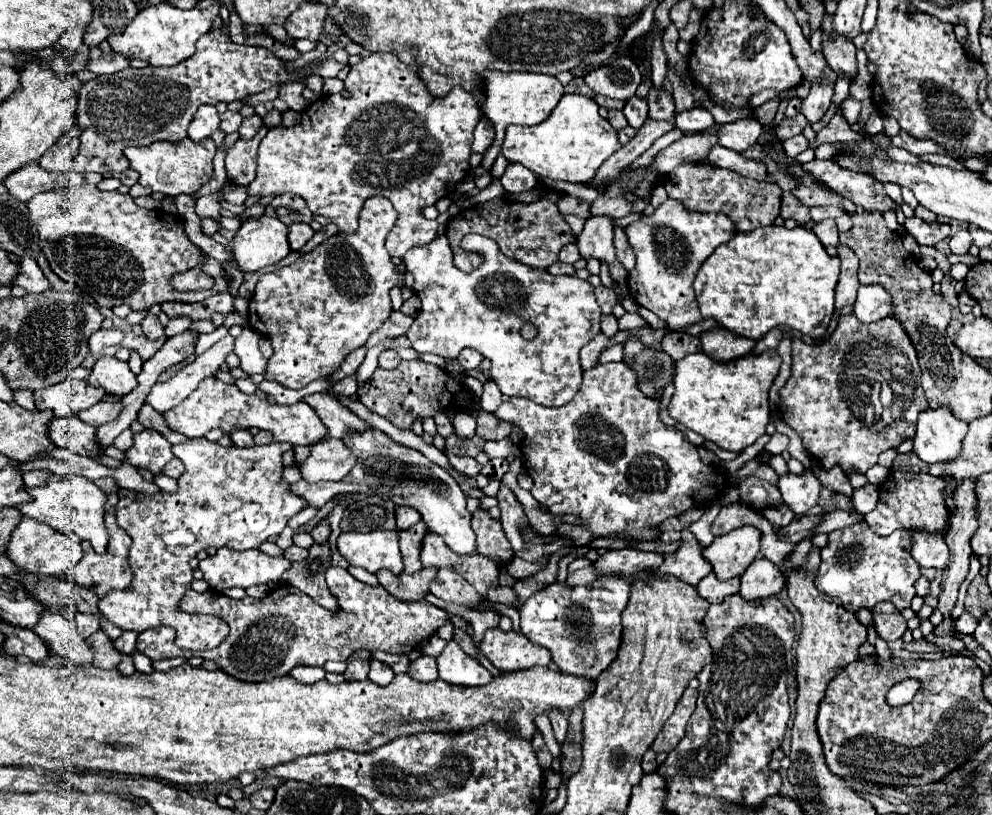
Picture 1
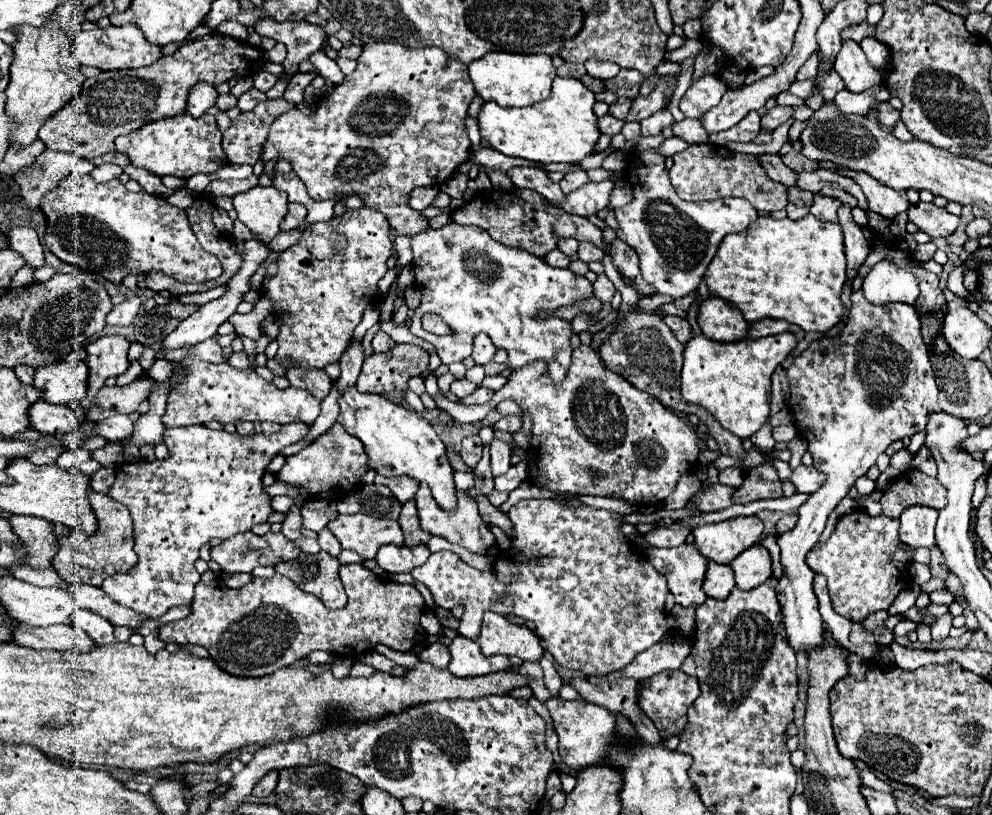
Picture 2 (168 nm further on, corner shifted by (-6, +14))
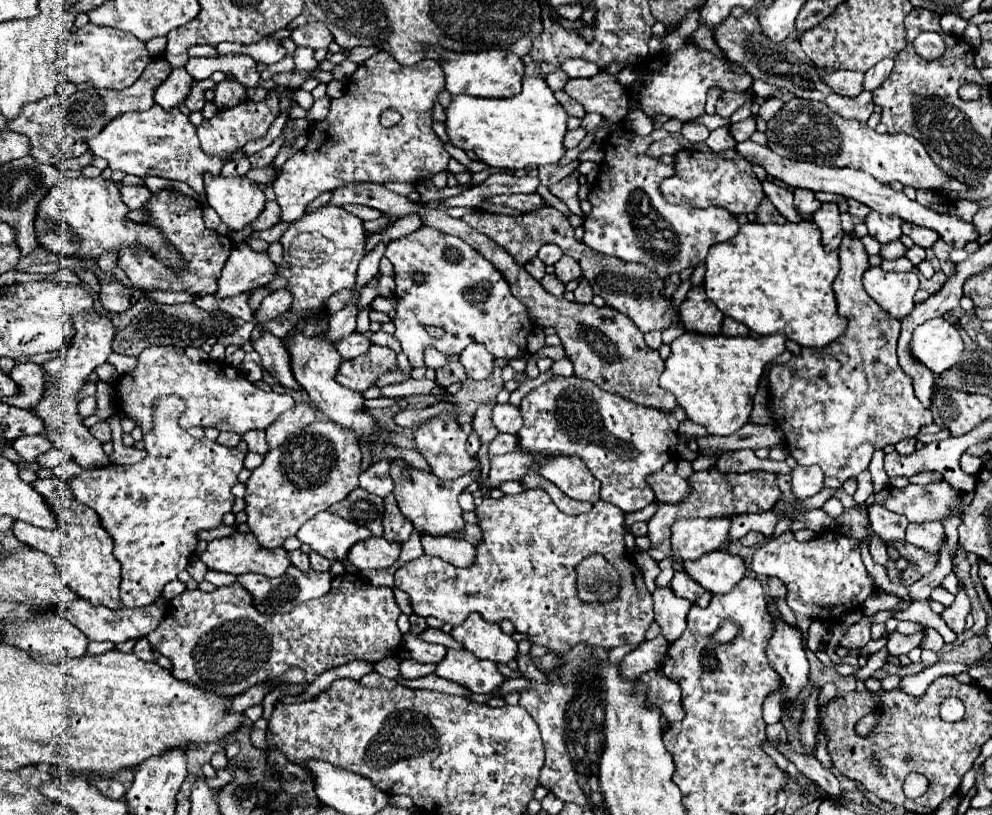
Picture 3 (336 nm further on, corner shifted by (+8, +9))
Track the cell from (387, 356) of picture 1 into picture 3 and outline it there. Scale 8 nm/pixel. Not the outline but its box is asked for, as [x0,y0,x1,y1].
[337,333,371,359]

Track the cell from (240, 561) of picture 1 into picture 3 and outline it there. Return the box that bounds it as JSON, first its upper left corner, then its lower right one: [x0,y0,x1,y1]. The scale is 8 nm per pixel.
[201,531,291,577]

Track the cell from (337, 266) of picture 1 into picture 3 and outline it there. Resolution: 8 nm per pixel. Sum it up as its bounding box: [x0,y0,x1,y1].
[277,205,367,317]

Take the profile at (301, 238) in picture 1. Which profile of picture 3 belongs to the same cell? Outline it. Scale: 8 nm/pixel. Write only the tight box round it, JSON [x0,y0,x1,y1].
[253,201,281,231]

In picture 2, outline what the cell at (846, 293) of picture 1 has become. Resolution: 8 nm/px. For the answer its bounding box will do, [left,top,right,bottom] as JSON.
[839,204,869,278]

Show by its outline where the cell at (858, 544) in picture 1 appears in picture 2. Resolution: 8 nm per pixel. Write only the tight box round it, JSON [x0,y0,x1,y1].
[807,512,913,622]

